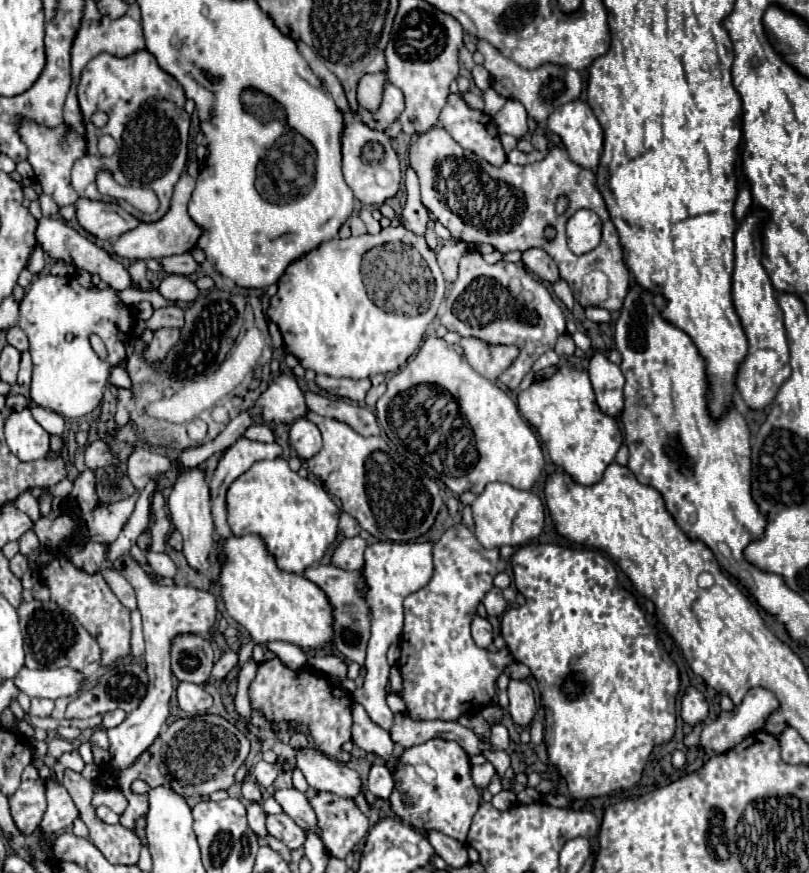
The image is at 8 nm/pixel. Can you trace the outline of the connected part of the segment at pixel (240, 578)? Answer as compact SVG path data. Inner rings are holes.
M247 534L241 538L231 536L225 542L225 552L221 556L225 560L225 568L221 570L221 578L219 578L221 598L225 600L227 612L251 634L255 644L279 640L279 642L289 642L289 644L301 646L305 650L321 650L333 642L333 636L335 636L333 606L329 604L327 594L317 584L307 580L305 576L279 570L259 536L255 536L255 534Z

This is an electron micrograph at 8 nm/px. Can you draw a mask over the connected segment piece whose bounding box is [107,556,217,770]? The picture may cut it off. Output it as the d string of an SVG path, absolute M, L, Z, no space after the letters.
M123 556L113 562L115 570L119 570L135 588L137 594L137 608L143 616L143 634L145 634L145 672L149 674L149 684L143 700L139 706L115 728L107 730L109 736L109 752L111 752L111 768L123 770L137 760L145 748L153 744L153 740L159 736L161 728L165 726L165 720L169 716L169 698L171 698L171 662L169 662L169 648L171 640L177 634L207 634L211 626L215 624L217 616L217 596L211 590L197 590L189 586L159 586L149 580L145 570L131 560L129 556Z

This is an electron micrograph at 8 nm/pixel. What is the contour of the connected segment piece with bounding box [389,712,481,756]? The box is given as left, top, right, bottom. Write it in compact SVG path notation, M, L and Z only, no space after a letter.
M407 712L393 714L393 726L391 726L391 740L401 744L403 748L423 744L429 738L445 738L455 740L463 746L463 750L469 756L475 756L481 752L481 740L473 730L467 730L458 722L445 720L411 720Z

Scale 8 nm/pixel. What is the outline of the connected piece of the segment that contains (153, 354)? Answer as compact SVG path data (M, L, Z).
M161 328L155 332L153 342L147 346L145 356L149 360L163 360L173 344L179 340L179 328Z

